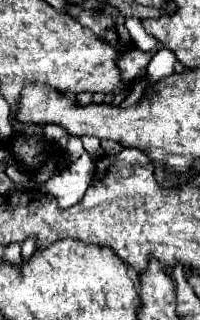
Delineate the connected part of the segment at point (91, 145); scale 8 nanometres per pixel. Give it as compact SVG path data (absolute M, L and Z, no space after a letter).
M82 136L82 143L90 156L93 156L93 160L105 154L105 152L103 152L103 148L101 148L100 140L94 136Z

